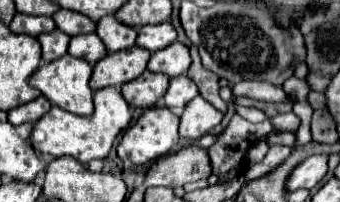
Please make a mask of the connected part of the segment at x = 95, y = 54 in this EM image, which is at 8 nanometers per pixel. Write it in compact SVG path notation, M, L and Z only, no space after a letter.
M91 32L91 34L73 36L69 42L69 54L75 58L85 58L93 66L107 54L107 48L101 42L101 38L95 32Z

